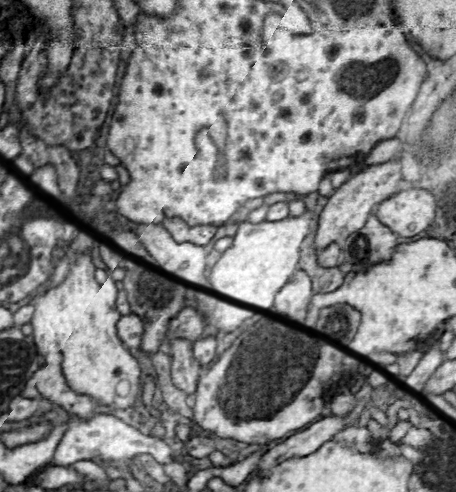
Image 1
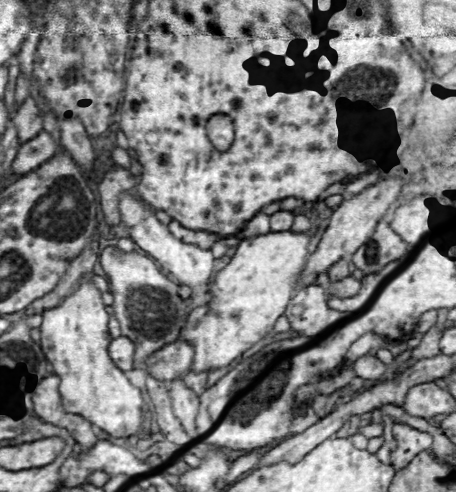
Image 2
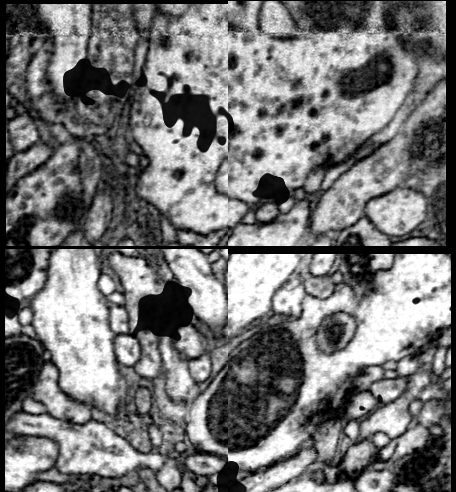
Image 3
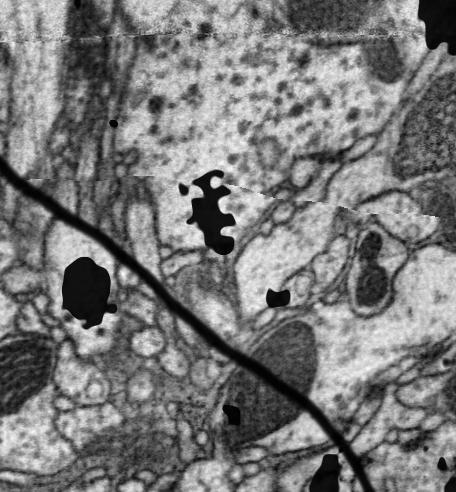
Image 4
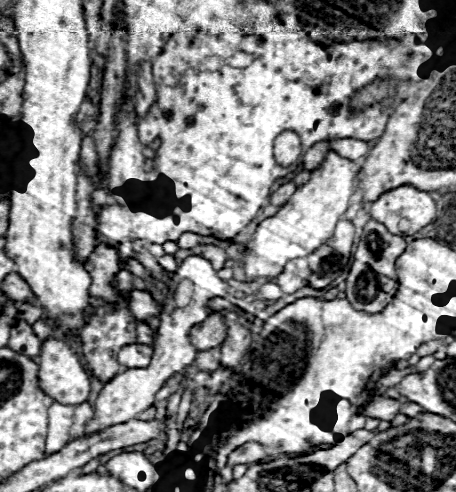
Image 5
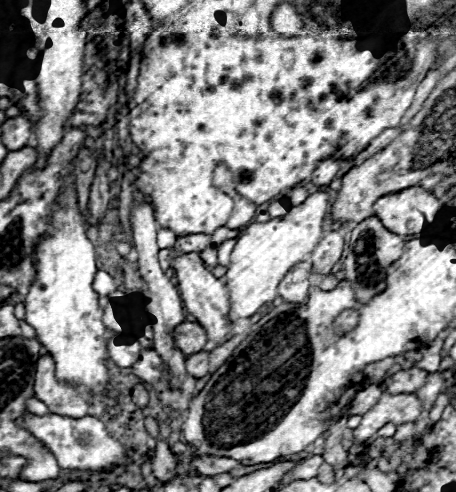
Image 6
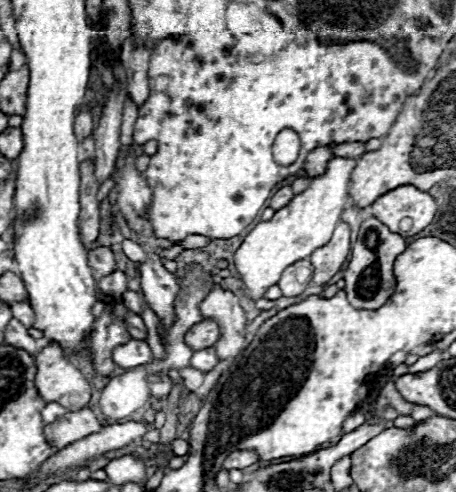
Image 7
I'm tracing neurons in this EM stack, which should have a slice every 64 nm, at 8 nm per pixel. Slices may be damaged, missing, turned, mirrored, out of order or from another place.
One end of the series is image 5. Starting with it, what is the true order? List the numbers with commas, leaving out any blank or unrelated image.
5, 7, 4, 6, 3, 1, 2

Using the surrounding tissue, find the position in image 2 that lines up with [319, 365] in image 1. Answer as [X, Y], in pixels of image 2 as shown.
[297, 375]

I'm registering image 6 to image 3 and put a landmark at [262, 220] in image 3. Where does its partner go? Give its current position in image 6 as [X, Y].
[273, 219]

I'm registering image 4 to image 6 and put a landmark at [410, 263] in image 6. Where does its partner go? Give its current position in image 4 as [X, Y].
[413, 271]

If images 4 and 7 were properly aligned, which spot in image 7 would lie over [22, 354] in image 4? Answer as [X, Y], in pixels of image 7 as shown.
[3, 362]

